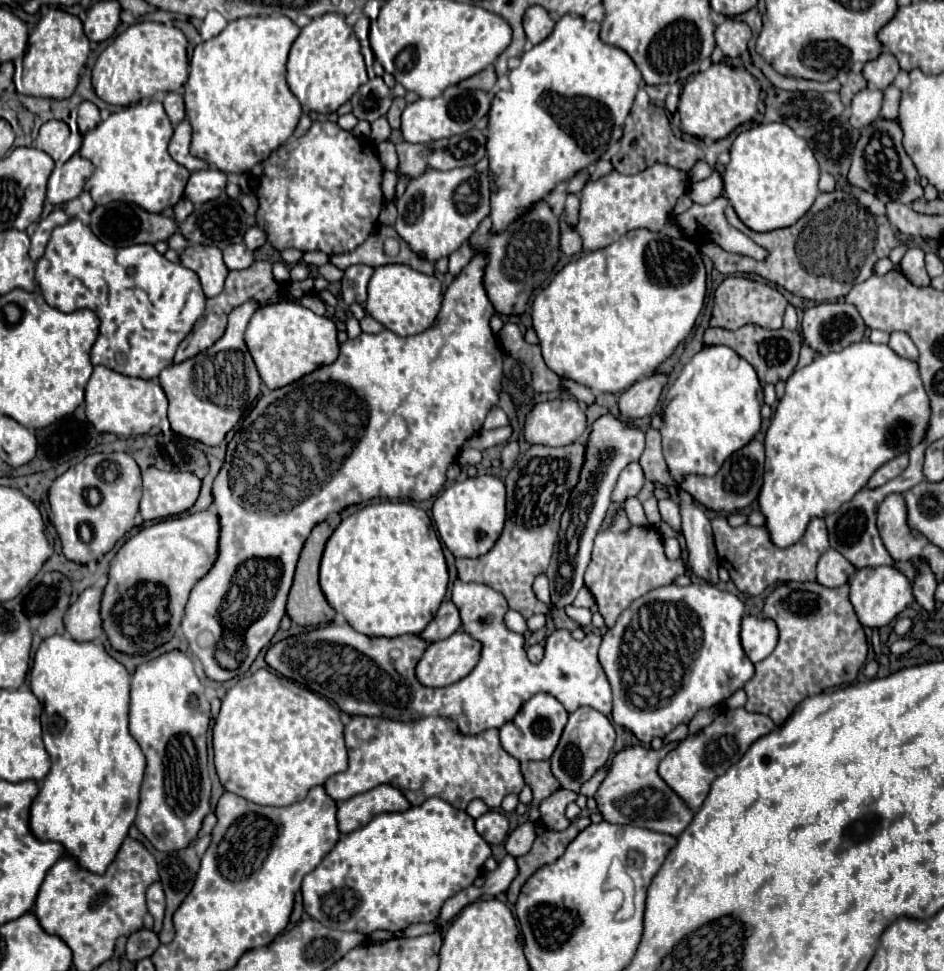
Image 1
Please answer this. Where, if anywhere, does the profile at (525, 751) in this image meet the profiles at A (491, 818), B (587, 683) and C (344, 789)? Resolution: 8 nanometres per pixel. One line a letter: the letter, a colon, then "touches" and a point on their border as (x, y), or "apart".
A: apart
B: touches (531, 697)
C: touches (505, 749)

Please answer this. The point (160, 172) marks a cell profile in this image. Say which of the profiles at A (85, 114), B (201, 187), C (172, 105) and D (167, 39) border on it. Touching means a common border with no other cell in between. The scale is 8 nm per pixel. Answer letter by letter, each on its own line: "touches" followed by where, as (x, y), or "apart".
A: touches (93, 128)
B: touches (185, 184)
C: touches (166, 113)
D: touches (137, 102)

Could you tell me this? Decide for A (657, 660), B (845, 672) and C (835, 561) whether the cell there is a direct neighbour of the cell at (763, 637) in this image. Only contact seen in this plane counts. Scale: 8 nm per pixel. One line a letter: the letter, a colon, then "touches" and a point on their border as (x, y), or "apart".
A: touches (743, 649)
B: touches (777, 638)
C: apart

